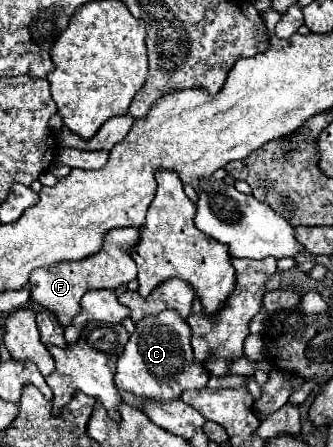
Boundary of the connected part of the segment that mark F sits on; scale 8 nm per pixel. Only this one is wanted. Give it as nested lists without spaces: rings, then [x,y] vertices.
[[[137,227],[113,229],[105,235],[103,249],[85,261],[65,261],[65,265],[49,265],[49,269],[35,269],[29,279],[31,301],[41,305],[43,309],[55,313],[59,323],[67,327],[71,319],[81,311],[81,297],[91,289],[117,289],[119,285],[127,285],[137,277],[137,267],[131,261],[131,249],[139,243]]]

